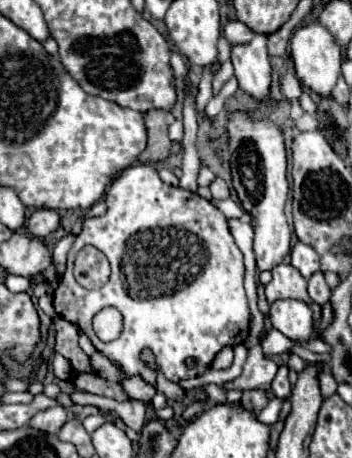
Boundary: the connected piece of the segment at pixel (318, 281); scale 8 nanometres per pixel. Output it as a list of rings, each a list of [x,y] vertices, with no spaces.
[[[315,272],[315,274],[307,280],[307,284],[309,284],[307,290],[309,290],[309,296],[311,296],[313,302],[325,304],[325,302],[331,298],[331,290],[329,290],[329,286],[325,284],[323,272]]]

